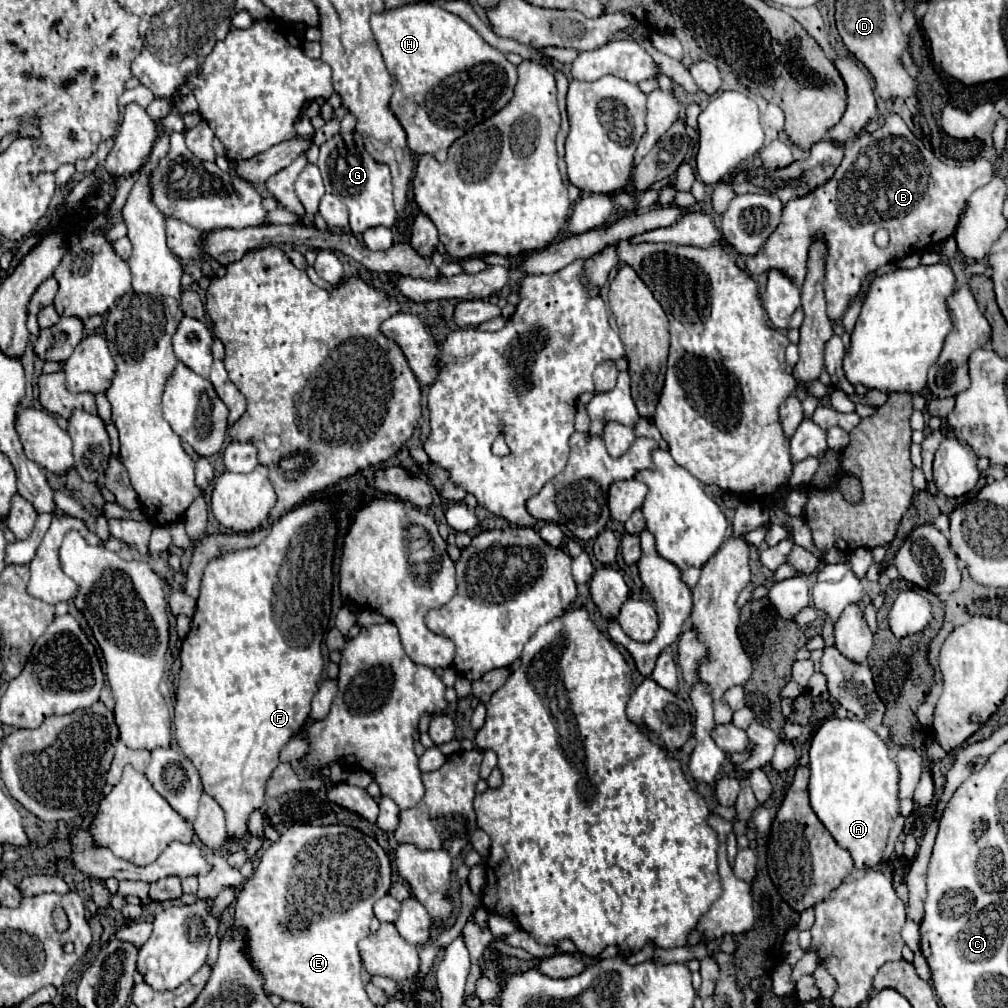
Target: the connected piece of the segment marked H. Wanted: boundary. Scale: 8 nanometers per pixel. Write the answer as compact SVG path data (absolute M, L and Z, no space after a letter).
M431 2L405 4L383 14L371 16L371 30L383 54L389 74L395 80L395 92L391 98L391 110L407 132L409 148L415 154L433 154L439 162L445 162L447 148L469 132L475 124L499 112L513 96L517 84L517 68L497 48L489 46L463 18L435 6Z

